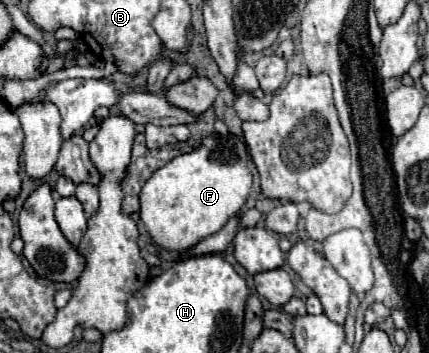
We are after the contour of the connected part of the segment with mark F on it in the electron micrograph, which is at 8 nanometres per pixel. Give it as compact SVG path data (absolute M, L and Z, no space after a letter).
M231 131L227 135L207 135L201 139L201 143L187 155L179 155L171 159L165 167L153 173L153 177L143 185L141 189L141 221L147 227L153 241L169 251L185 251L203 241L209 235L215 235L225 227L225 223L235 217L241 207L247 203L251 189L253 189L253 173L249 169L249 149L247 145L233 135Z

